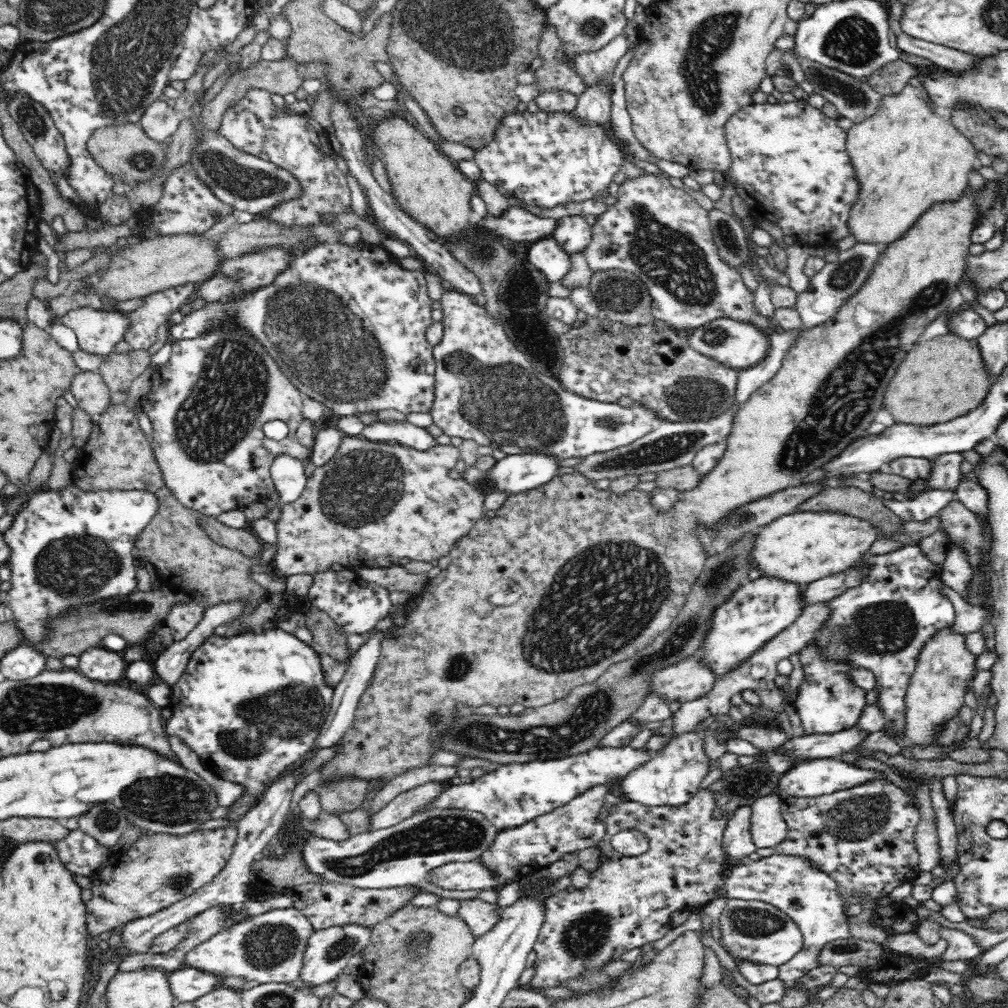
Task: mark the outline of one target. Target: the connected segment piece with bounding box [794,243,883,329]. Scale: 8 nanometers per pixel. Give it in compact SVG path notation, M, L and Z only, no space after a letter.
M856 243L849 250L839 252L835 262L827 262L820 272L809 277L808 288L798 293L795 309L801 316L801 328L812 328L823 322L830 321L846 300L858 292L864 280L870 276L872 266L876 264L883 246L870 243Z

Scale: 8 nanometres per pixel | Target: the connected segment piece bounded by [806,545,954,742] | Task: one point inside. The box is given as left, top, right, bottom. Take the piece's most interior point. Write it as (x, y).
(881, 625)

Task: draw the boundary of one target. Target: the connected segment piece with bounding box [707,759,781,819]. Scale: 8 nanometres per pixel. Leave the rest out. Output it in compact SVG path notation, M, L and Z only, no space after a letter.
M763 759L748 764L748 766L736 766L723 772L722 777L707 788L714 797L713 816L729 819L737 808L750 807L757 798L774 793L780 778L781 775L770 770L767 761Z

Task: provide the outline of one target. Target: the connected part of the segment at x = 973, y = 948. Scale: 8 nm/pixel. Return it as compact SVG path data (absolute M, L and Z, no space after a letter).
M942 927L941 938L947 940L947 949L941 955L944 961L969 961L974 962L986 949L976 942L970 934L957 929Z

